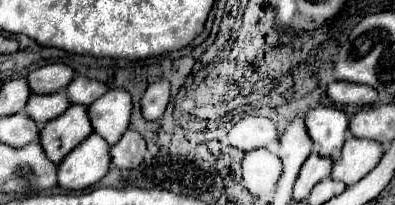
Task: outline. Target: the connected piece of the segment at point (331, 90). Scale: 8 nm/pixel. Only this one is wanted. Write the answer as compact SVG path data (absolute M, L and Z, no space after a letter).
M332 82L328 84L326 94L338 106L346 106L346 104L368 106L374 104L378 98L378 92L374 88L364 84L350 84L350 82Z

